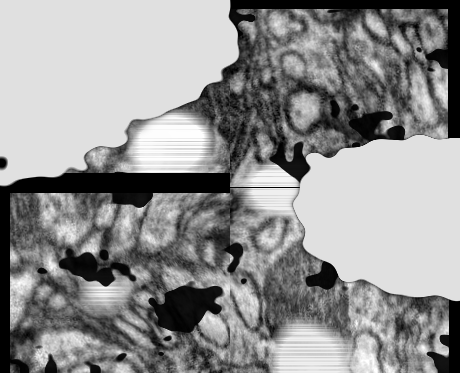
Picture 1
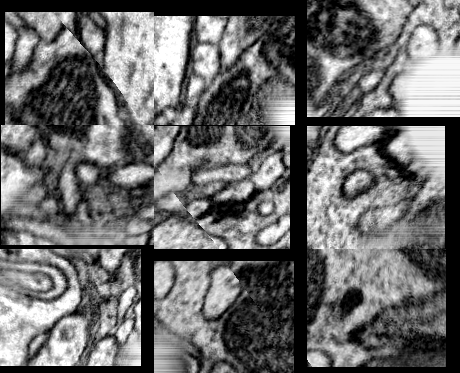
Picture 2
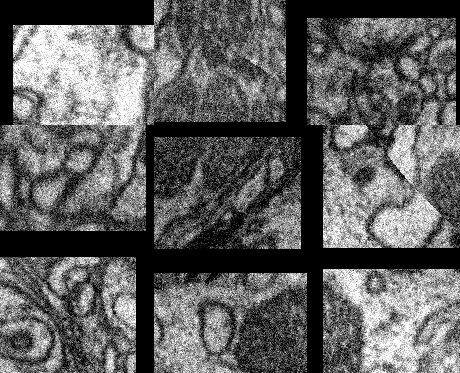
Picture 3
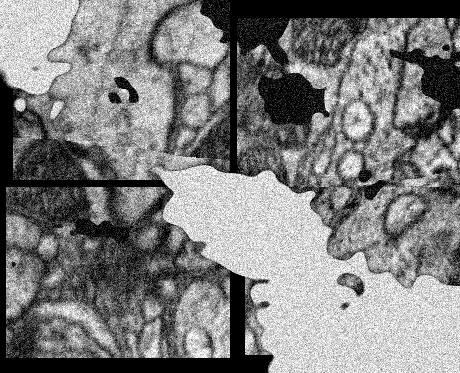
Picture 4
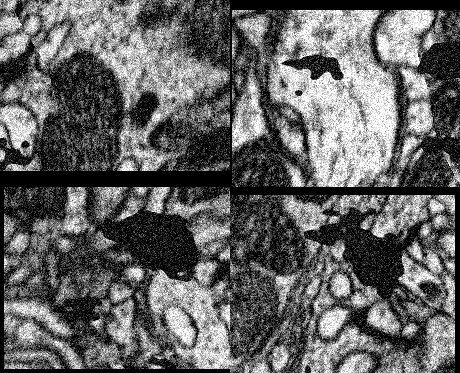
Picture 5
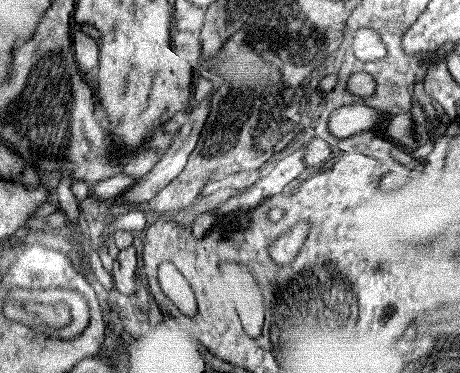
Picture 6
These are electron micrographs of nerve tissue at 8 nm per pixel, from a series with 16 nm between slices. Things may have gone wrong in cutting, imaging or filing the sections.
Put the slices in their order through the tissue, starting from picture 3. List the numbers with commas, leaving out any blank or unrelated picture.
3, 1, 6, 2, 5, 4

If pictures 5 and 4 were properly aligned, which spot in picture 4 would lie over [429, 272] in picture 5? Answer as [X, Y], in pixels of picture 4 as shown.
[451, 157]

